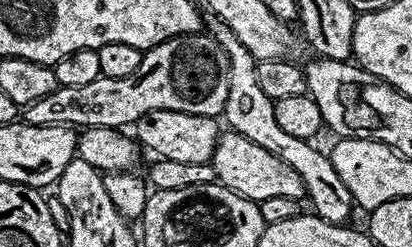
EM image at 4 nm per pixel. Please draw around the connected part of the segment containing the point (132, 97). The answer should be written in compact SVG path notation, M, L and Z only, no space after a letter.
M208 32L188 33L144 50L139 67L132 75L123 75L123 79L100 76L79 87L58 85L51 95L43 95L43 99L24 106L23 121L35 127L67 125L121 131L126 128L124 125L136 126L147 111L179 111L220 118L225 112L227 87L231 87L231 79L223 47Z

